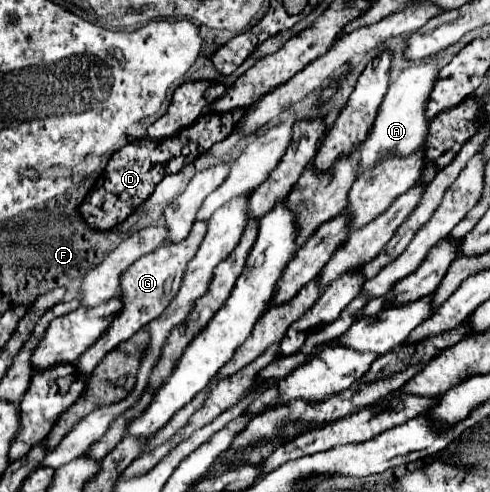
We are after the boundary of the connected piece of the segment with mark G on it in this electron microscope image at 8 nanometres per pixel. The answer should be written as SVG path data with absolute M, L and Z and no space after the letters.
M194 222L190 234L182 242L178 242L178 244L162 244L152 254L146 254L146 256L138 258L120 276L122 310L116 314L116 318L112 320L112 324L108 326L108 330L100 336L100 340L96 340L96 344L92 344L92 348L88 348L88 352L84 352L84 356L80 356L80 360L76 360L76 368L80 368L80 376L84 376L84 378L90 376L92 370L96 368L96 364L110 350L114 350L120 342L126 342L144 324L148 324L150 320L154 320L156 316L162 314L162 310L168 306L168 302L172 300L172 296L178 292L182 276L184 276L184 268L194 258L198 246L202 242L204 232L206 232L206 222Z

